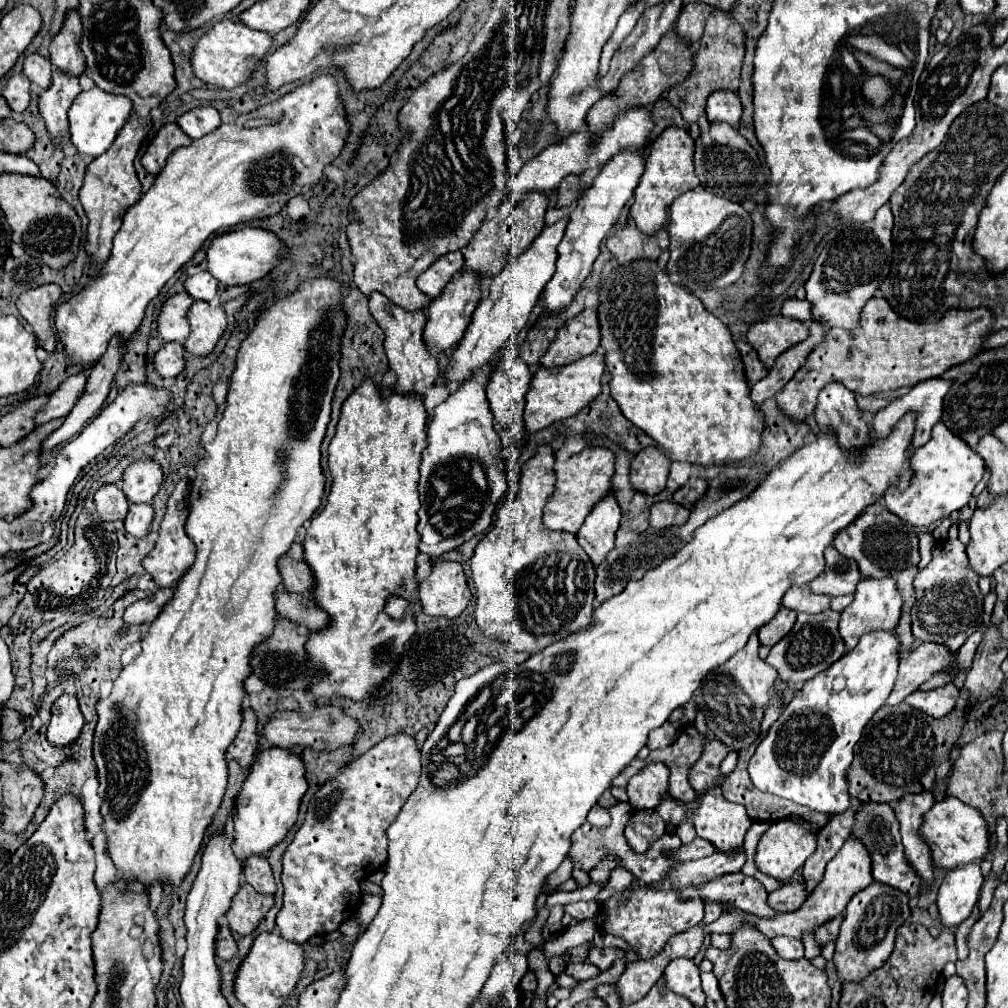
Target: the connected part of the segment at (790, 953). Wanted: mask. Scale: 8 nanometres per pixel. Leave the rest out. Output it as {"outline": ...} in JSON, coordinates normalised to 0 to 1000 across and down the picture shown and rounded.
{"outline":[[[771,929],[765,931],[769,944],[779,950],[779,952],[795,952],[797,950],[797,937],[789,931],[781,931],[781,929]]]}

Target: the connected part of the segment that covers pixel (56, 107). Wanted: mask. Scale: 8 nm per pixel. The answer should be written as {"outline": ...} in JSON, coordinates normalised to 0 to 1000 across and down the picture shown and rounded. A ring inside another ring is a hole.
{"outline":[[[55,67],[51,85],[43,89],[39,97],[39,111],[45,117],[49,133],[55,135],[53,139],[57,145],[63,143],[63,133],[66,133],[66,127],[68,127],[66,109],[70,107],[78,91],[80,87],[78,87],[76,77]]]}

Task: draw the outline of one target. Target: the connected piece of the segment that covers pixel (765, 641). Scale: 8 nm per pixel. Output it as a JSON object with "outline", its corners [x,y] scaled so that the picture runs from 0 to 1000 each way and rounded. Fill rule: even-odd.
{"outline":[[[773,603],[773,607],[761,619],[757,619],[757,623],[753,623],[753,637],[757,641],[769,641],[787,623],[789,613],[791,609],[783,603]]]}

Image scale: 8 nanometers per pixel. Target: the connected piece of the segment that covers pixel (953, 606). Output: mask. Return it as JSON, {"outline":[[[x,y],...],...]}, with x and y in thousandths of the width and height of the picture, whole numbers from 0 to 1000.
{"outline":[[[934,536],[926,544],[926,556],[910,569],[908,573],[908,607],[906,613],[906,631],[914,637],[938,639],[943,645],[949,645],[957,635],[969,627],[975,619],[975,589],[969,581],[969,571],[959,563],[957,540],[951,536]]]}

